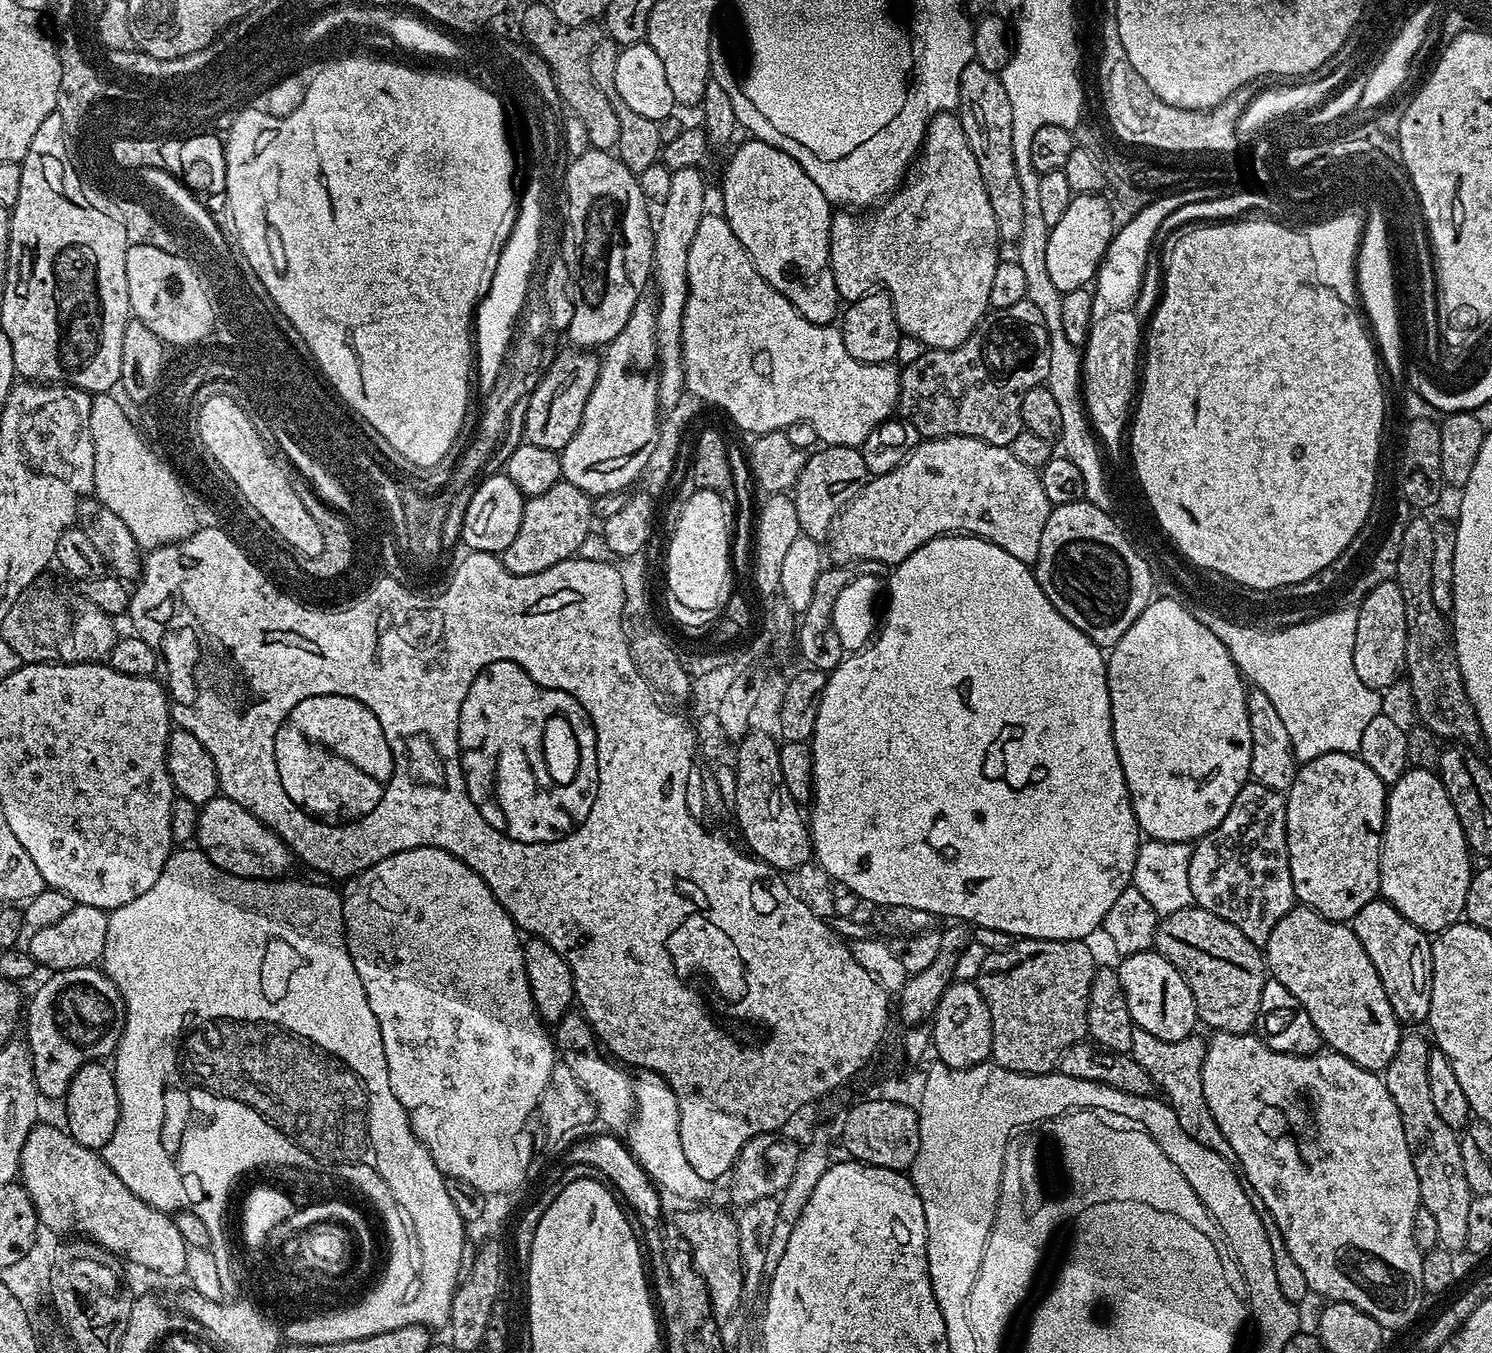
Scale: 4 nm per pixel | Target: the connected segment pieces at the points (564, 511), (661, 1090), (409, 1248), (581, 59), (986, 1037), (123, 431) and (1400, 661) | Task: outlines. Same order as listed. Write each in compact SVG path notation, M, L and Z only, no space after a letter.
M563 478L550 486L546 494L527 497L522 526L518 526L514 542L510 542L510 546L506 546L502 554L506 570L510 570L510 574L529 576L542 570L550 570L550 566L563 560L573 559L579 553L582 538L586 538L594 528L592 501L593 497L587 492L578 490L578 486Z
M639 1071L633 1079L632 1096L635 1098L633 1121L629 1125L626 1142L629 1151L651 1177L653 1183L688 1204L705 1203L716 1188L715 1183L706 1178L699 1178L682 1149L680 1132L681 1120L678 1110L677 1095L657 1072Z
M180 846L173 851L164 863L162 874L158 874L158 882L146 890L146 894L138 894L134 902L126 902L126 906L118 906L108 912L108 925L106 926L106 946L102 957L102 970L112 979L114 986L124 999L124 1029L120 1035L120 1041L114 1053L114 1075L116 1077L116 1089L118 1090L118 1102L120 1103L120 1113L118 1114L118 1126L114 1126L114 1134L110 1142L102 1150L104 1161L126 1182L126 1186L138 1198L142 1198L152 1208L161 1209L169 1214L177 1210L187 1210L198 1214L202 1222L206 1222L206 1230L210 1230L213 1238L222 1226L222 1210L224 1208L224 1188L228 1188L228 1180L240 1172L240 1168L263 1168L265 1166L279 1166L281 1168L293 1168L296 1164L312 1164L312 1168L332 1168L332 1172L344 1172L344 1176L352 1176L356 1184L364 1184L376 1200L380 1200L380 1208L384 1208L384 1216L388 1216L388 1228L392 1228L392 1272L382 1272L377 1282L376 1288L365 1291L364 1297L368 1299L368 1308L372 1308L372 1300L380 1300L388 1312L384 1312L384 1320L392 1324L410 1326L411 1324L422 1324L429 1330L435 1328L443 1329L450 1318L450 1306L456 1293L456 1286L462 1279L460 1263L462 1262L462 1250L466 1247L464 1240L464 1228L466 1221L460 1217L458 1210L454 1210L454 1202L450 1202L450 1194L446 1194L446 1177L440 1171L440 1167L434 1162L434 1158L428 1153L428 1148L416 1137L416 1132L412 1129L412 1122L408 1118L408 1109L394 1098L394 1090L390 1090L390 1074L386 1066L386 1050L382 1046L382 1030L378 1030L378 1018L374 1018L374 1010L370 1010L370 1002L366 998L366 990L362 986L362 978L358 978L358 970L354 970L354 962L350 958L350 950L346 946L344 937L344 905L341 893L336 893L334 889L327 888L324 884L307 884L304 880L292 880L293 878L277 878L274 880L261 880L259 878L251 880L235 876L229 872L223 872L210 858L206 858L204 853L196 846Z
M547 3L543 8L532 8L532 11L527 12L524 24L527 24L528 36L531 36L532 42L540 48L543 60L552 71L553 82L563 107L571 115L582 118L589 145L596 150L615 149L618 142L618 114L614 114L610 98L606 98L606 94L602 94L602 90L596 85L596 80L590 78L590 54L602 38L601 29L596 29L595 23L573 28L566 26L558 22Z
M956 980L949 983L941 995L932 1024L932 1045L935 1059L951 1068L973 1068L992 1055L992 1023L990 1010L975 983Z
M112 394L92 396L90 426L94 434L94 496L126 522L131 534L139 536L141 549L161 548L160 540L172 540L189 533L193 529L193 518L185 508L176 480L140 443L133 427L129 427L127 407L120 405L114 397Z
M1395 579L1374 586L1358 605L1358 634L1354 642L1354 670L1367 688L1385 690L1405 671L1404 655L1408 641L1406 606Z

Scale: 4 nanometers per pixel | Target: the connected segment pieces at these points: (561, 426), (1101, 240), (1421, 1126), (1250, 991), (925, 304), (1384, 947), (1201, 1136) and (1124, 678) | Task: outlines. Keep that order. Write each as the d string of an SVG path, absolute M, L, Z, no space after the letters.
M571 350L560 352L556 357L551 357L550 363L543 369L539 377L539 384L532 388L527 397L528 409L522 412L524 420L524 440L534 446L542 446L542 450L561 453L564 447L574 438L578 426L582 426L582 414L586 410L586 402L598 382L601 357L592 350Z
M1100 194L1073 195L1070 206L1066 206L1066 214L1062 214L1057 224L1051 225L1046 246L1046 270L1050 270L1050 279L1062 294L1095 281L1100 261L1104 259L1114 235L1112 208L1104 198Z
M1401 1035L1398 1050L1394 1058L1390 1058L1382 1079L1402 1118L1402 1130L1406 1134L1414 1162L1414 1174L1418 1174L1420 1203L1426 1210L1430 1210L1430 1215L1438 1225L1439 1247L1459 1254L1468 1247L1466 1226L1470 1224L1470 1206L1474 1193L1466 1182L1457 1133L1446 1126L1442 1118L1438 1118L1438 1110L1434 1110L1434 1102L1430 1098L1430 1078L1426 1078L1430 1044L1425 1040L1420 1036Z
M1191 904L1163 917L1157 923L1153 945L1160 956L1175 966L1190 987L1194 996L1197 1021L1203 1027L1206 1025L1214 1032L1240 1035L1247 1035L1255 1027L1258 1006L1261 1004L1262 986L1268 979L1268 971L1261 947L1250 942L1242 930L1205 908Z
M942 112L928 123L918 159L900 187L868 214L863 220L860 217L863 215L840 210L832 217L830 262L841 301L860 300L881 288L892 298L903 335L913 336L927 349L962 346L990 311L990 286L994 286L994 270L1002 259L1002 241L994 222L994 210L990 210L990 198L986 198L982 173L978 171L974 150L970 150L959 115Z
M1383 898L1372 900L1350 921L1352 932L1362 942L1362 950L1370 956L1374 970L1378 970L1378 978L1382 978L1382 986L1386 990L1386 998L1390 998L1390 1006L1401 1022L1413 1020L1423 1025L1430 1014L1430 994L1432 993L1432 940L1429 933L1415 928L1411 922Z
M1134 1027L1131 1056L1150 1074L1153 1085L1162 1091L1163 1099L1178 1114L1178 1123L1182 1130L1194 1138L1194 1142L1202 1142L1202 1146L1210 1146L1214 1154L1232 1156L1232 1147L1226 1138L1222 1138L1222 1130L1218 1130L1218 1122L1214 1122L1214 1114L1210 1114L1210 1106L1206 1106L1206 1094L1202 1090L1202 1066L1208 1053L1205 1037L1193 1034L1178 1042L1166 1042L1162 1038L1154 1038L1146 1030Z
M1153 599L1151 604L1138 614L1138 618L1122 634L1122 638L1107 653L1108 665L1108 689L1110 690L1110 706L1112 707L1112 733L1114 734L1114 746L1118 750L1118 758L1122 762L1122 774L1126 778L1128 793L1132 799L1132 809L1136 815L1136 821L1141 833L1149 840L1161 840L1162 842L1195 842L1226 818L1230 806L1234 806L1234 798L1238 798L1238 790L1249 783L1250 777L1250 718L1246 710L1245 677L1240 675L1240 669L1230 658L1226 646L1210 634L1202 622L1198 622L1195 611L1190 607L1183 608L1176 600Z

